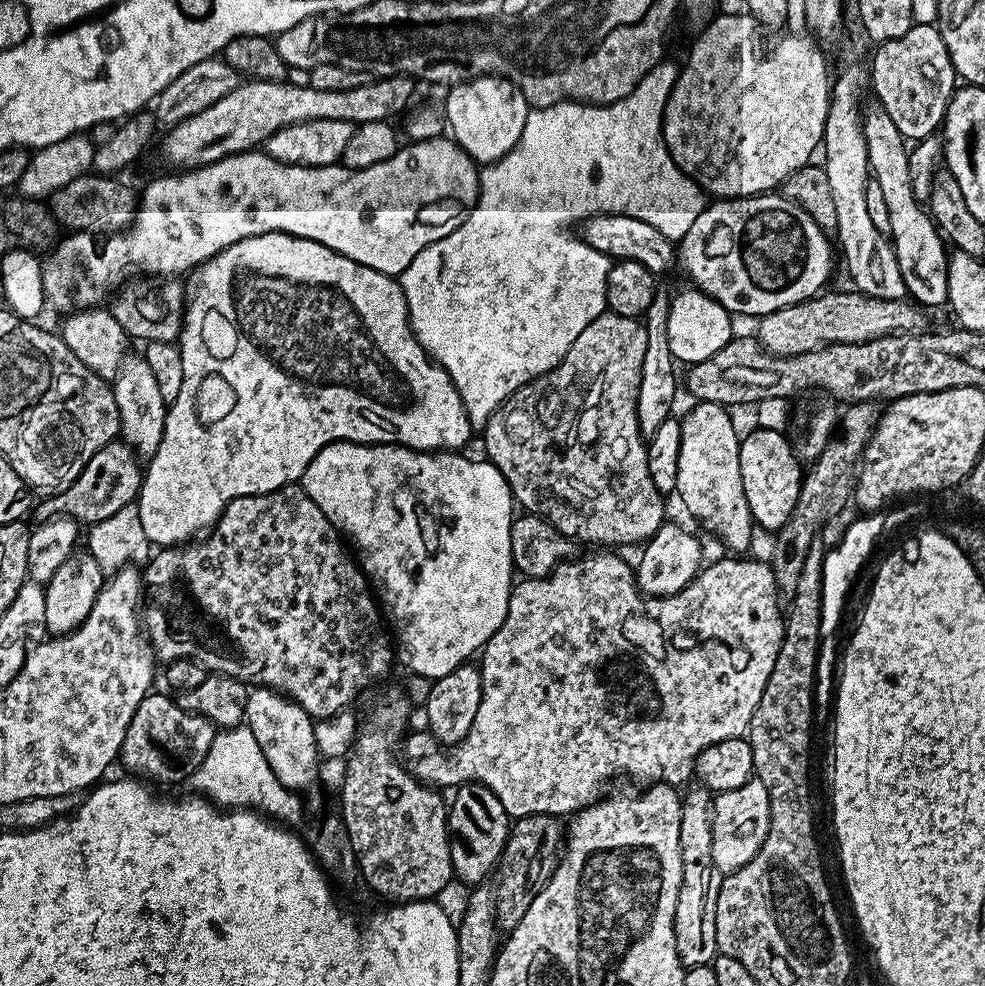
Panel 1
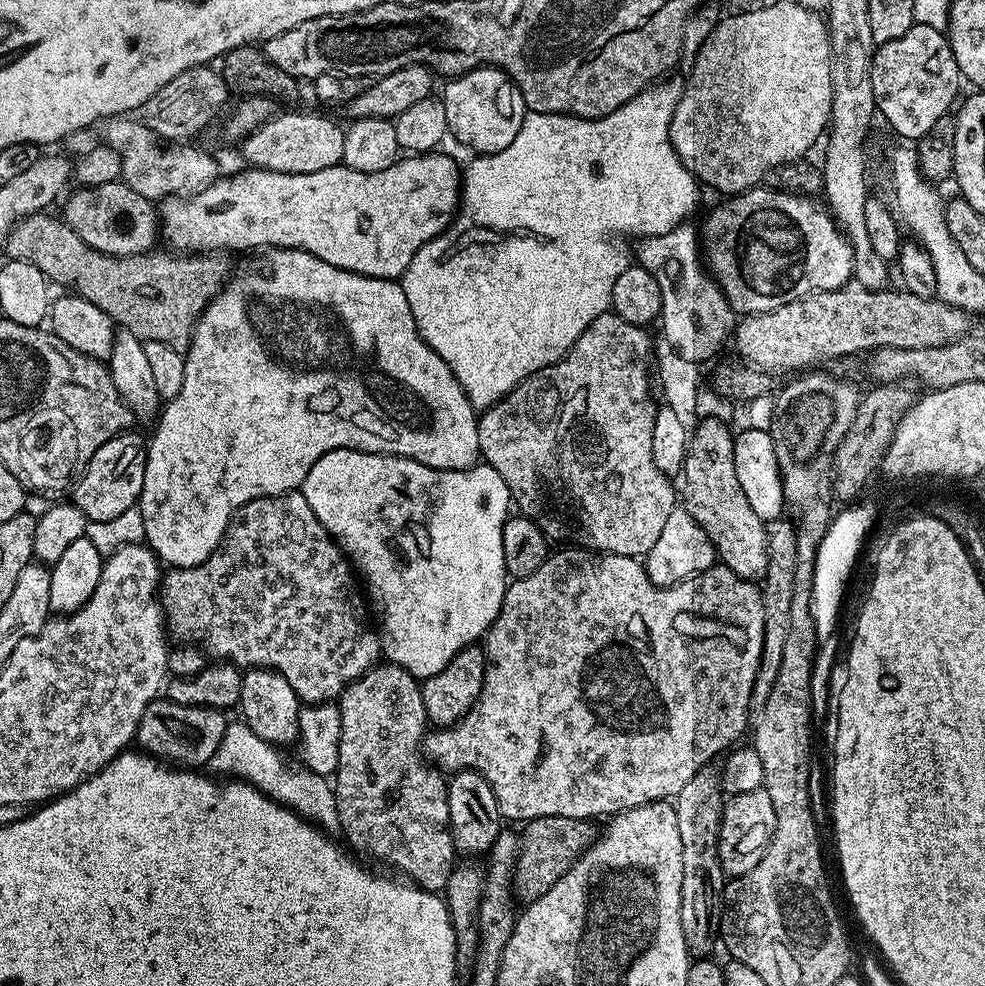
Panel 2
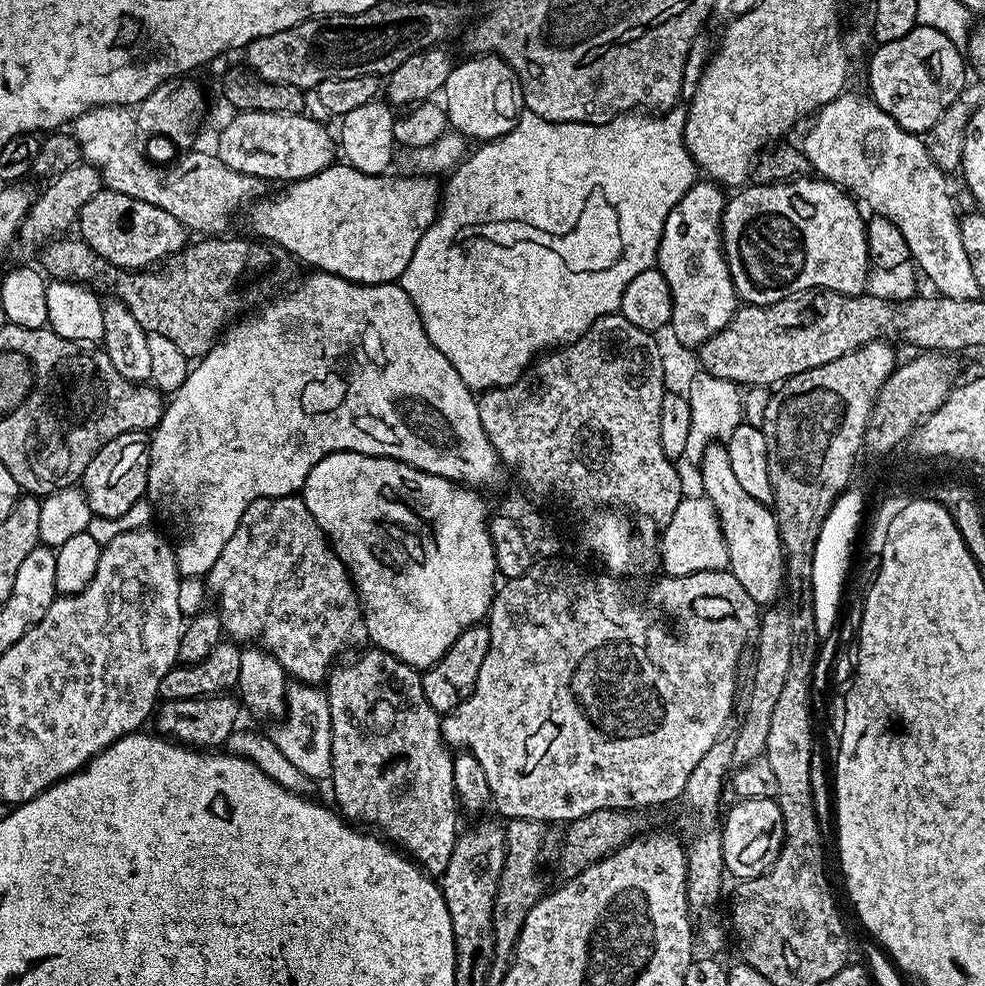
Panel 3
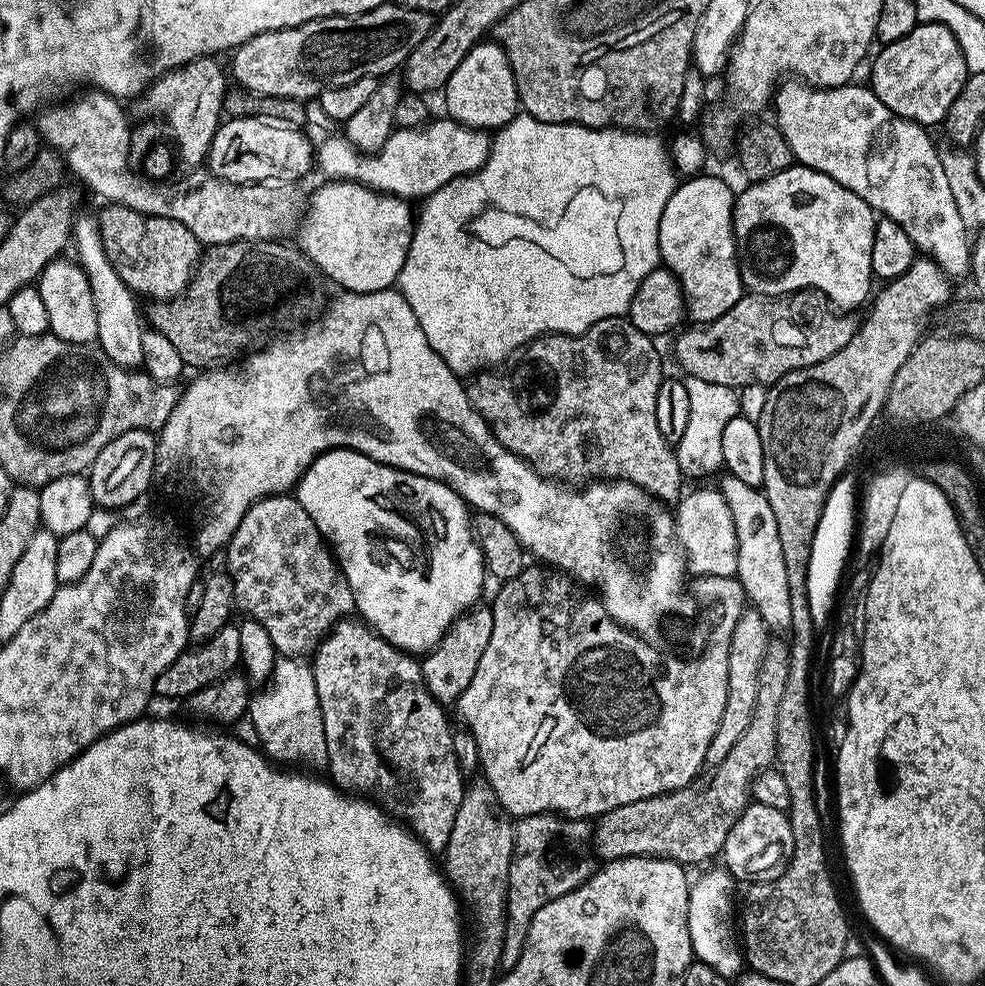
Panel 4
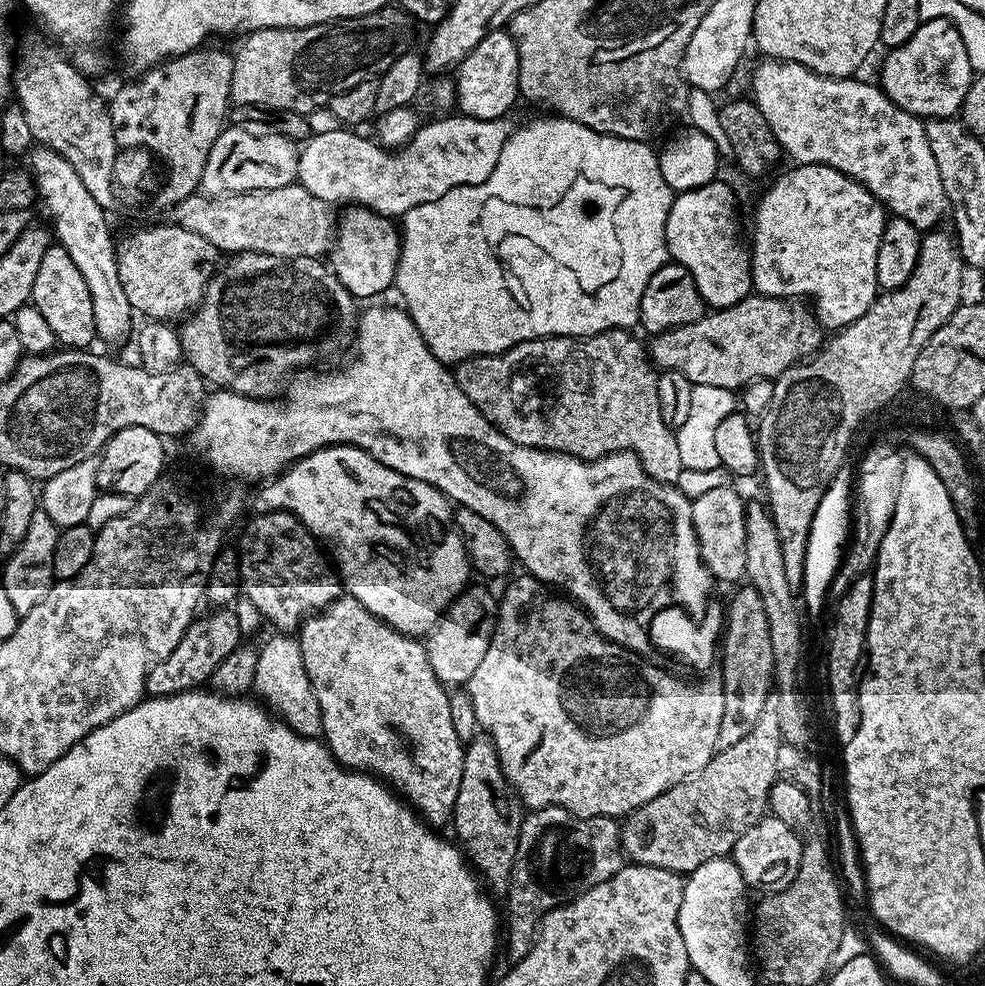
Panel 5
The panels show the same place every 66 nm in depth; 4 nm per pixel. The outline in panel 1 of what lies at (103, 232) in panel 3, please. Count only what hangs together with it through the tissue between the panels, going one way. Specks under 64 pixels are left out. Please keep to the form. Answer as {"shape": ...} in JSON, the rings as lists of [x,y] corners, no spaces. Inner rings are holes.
{"shape":[[[89,174],[74,178],[50,198],[52,217],[61,229],[72,232],[90,232],[93,234],[115,234],[132,227],[138,207],[137,193],[132,193],[120,178]]]}

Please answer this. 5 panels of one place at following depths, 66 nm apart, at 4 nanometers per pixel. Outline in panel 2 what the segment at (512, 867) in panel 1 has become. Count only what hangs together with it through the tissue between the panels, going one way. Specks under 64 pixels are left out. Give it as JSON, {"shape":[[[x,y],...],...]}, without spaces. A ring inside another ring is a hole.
{"shape":[[[561,816],[534,818],[523,825],[524,832],[519,833],[520,851],[516,853],[516,869],[512,871],[514,895],[517,901],[537,900],[598,838],[598,828],[592,820],[575,820]]]}

